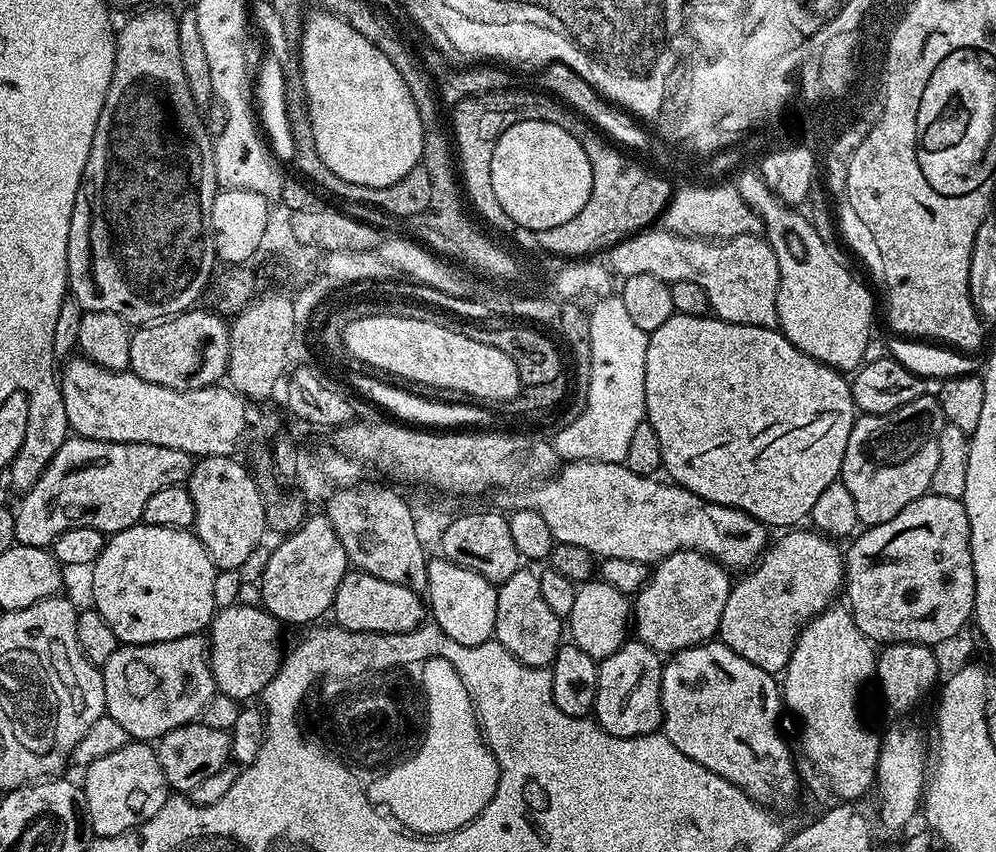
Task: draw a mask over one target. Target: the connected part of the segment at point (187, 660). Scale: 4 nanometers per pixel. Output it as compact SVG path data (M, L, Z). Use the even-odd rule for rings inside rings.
M203 635L183 636L153 644L126 644L117 647L102 665L104 674L104 706L106 715L114 718L122 730L136 742L156 742L170 730L193 723L200 711L217 691L208 664L208 641Z

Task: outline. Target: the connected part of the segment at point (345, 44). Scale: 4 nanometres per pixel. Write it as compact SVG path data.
M316 10L312 12L313 16L303 21L303 28L300 34L299 56L300 56L300 76L301 82L304 83L304 97L307 100L307 109L310 126L313 130L314 145L317 146L317 152L321 156L322 162L326 164L340 178L346 182L354 182L358 186L366 188L378 188L392 186L399 179L410 174L410 170L414 170L421 163L423 158L423 126L419 117L418 110L414 106L414 99L410 96L410 90L403 81L402 74L394 68L394 65L386 54L382 54L381 50L375 44L368 41L362 34L358 34L352 26L333 13Z

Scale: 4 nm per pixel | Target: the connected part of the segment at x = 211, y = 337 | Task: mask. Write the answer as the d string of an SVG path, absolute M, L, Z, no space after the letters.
M196 306L170 320L137 327L132 332L128 368L146 382L183 392L220 384L228 371L229 325L223 315L213 312L203 312Z

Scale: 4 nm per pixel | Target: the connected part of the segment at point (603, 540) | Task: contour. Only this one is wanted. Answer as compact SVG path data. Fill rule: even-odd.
M578 460L565 463L554 476L537 483L530 504L549 526L555 543L585 547L596 558L630 558L652 566L670 554L687 550L711 556L729 570L748 570L764 555L770 543L770 532L759 520L737 508L698 498L698 494L675 482L661 480L634 474L623 464Z

